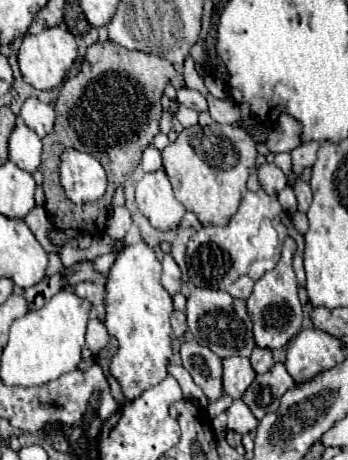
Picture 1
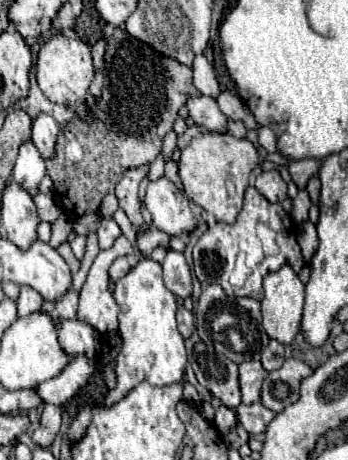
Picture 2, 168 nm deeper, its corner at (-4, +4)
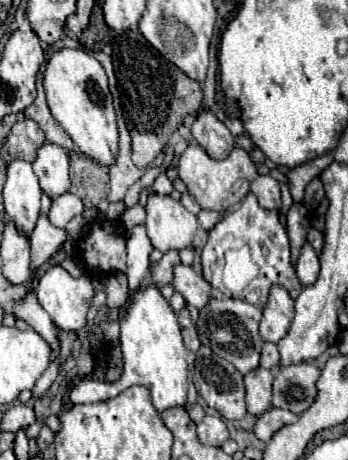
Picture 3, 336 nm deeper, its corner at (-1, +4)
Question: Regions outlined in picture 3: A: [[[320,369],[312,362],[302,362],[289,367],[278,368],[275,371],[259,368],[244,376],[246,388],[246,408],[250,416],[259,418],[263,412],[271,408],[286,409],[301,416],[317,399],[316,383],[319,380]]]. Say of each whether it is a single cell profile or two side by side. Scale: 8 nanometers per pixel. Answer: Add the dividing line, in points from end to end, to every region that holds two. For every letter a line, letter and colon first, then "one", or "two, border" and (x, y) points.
A: two, border (275, 371), (271, 386), (271, 403), (273, 407)

